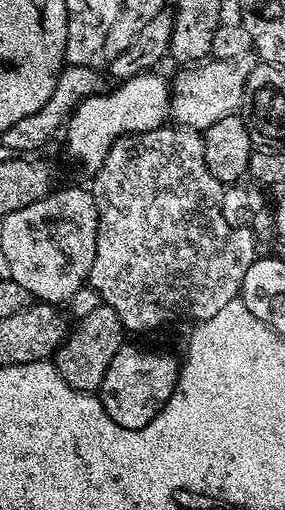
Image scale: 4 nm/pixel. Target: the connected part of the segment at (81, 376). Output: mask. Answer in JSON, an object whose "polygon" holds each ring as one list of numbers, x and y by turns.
{"polygon":[[100,306,92,309,88,317,77,320,72,330,67,334,66,340,60,344,52,356,54,368,68,381,68,385,77,391,97,392,104,381,104,373,108,373,108,364,112,357,127,342,128,332,126,326,120,321,116,309]]}

